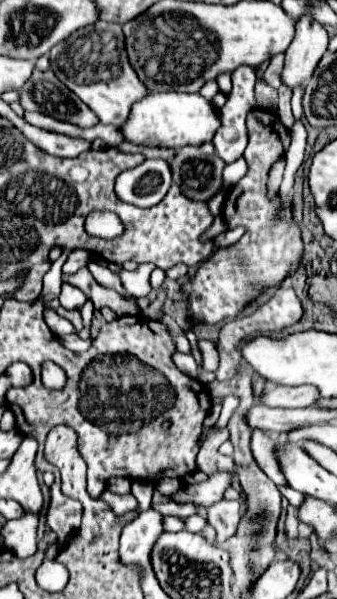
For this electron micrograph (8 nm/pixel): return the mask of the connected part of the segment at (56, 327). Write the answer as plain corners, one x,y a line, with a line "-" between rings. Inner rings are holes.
45,309
45,323
47,323
49,329
51,329
55,335
59,335
59,337
69,335
69,333
77,333
77,329
73,327
71,321
67,321
65,317
59,317
59,315
57,315
55,311
51,311
51,309

